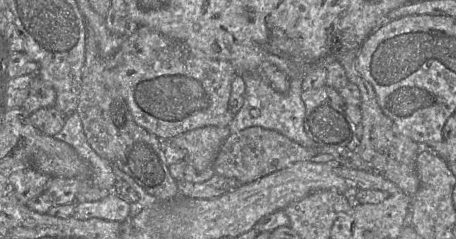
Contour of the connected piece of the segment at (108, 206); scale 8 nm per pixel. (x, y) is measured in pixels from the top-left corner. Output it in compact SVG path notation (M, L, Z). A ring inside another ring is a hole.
M111 191L98 201L75 203L73 216L79 220L100 218L107 221L124 222L130 213L130 203Z

